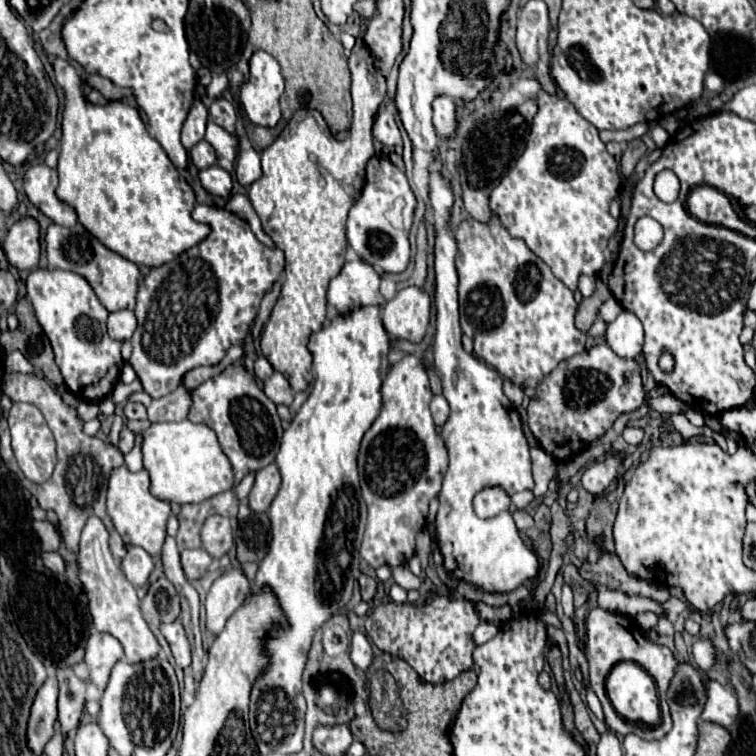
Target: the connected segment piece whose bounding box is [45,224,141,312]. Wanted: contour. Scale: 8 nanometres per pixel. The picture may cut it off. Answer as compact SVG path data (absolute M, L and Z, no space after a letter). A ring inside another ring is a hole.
M51 224L47 230L47 260L51 268L61 268L61 270L71 270L81 274L91 288L95 290L97 298L109 312L119 312L121 308L135 308L137 300L137 288L139 288L139 278L141 270L135 262L119 256L113 250L107 250L93 234L89 234L81 224L73 228L65 228L59 224Z

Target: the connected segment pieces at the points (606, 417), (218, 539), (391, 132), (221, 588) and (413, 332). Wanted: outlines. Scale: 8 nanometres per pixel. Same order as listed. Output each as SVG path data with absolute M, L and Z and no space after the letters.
M605 342L571 360L563 360L537 386L537 396L527 408L529 428L543 450L555 460L567 460L585 448L609 430L621 414L637 410L645 400L637 364L619 358Z
M209 516L203 524L201 530L201 540L203 540L203 548L213 556L213 558L221 558L229 552L229 548L233 546L233 530L231 530L231 522L225 516Z
M381 112L377 118L375 118L375 124L373 124L373 136L385 144L385 146L395 146L397 142L401 142L401 132L397 128L397 122L395 122L395 116L391 112Z
M233 566L227 572L223 572L221 578L215 580L205 600L207 630L211 630L217 636L225 628L227 618L243 604L249 592L249 580L245 578L239 566Z
M417 286L403 288L381 310L385 330L409 342L421 342L431 318L431 298Z

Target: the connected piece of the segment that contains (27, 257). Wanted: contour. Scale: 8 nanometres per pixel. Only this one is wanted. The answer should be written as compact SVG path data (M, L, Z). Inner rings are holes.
M27 216L15 222L3 242L7 260L17 270L31 270L39 262L41 254L41 226L35 218Z

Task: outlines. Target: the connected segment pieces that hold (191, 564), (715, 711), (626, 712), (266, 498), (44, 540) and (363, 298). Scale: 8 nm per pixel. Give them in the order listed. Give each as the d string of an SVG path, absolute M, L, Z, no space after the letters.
M203 548L183 550L183 552L181 552L181 566L183 566L185 576L187 576L189 580L195 580L195 578L205 576L211 560L213 560L213 558L211 558Z
M711 678L705 680L705 692L707 692L707 702L701 718L715 722L723 728L729 728L735 722L735 716L739 714L735 692L723 688L717 680Z
M617 664L607 676L607 696L614 709L630 721L649 726L661 722L657 686L639 664Z
M275 464L261 468L255 476L255 484L249 492L249 508L253 512L267 512L269 504L273 502L277 490L281 486L281 476Z
M33 520L31 527L39 536L43 550L48 552L57 551L61 543L61 538L56 526L54 526L48 520Z
M357 258L345 262L341 272L329 284L327 302L335 306L339 314L347 314L367 304L383 304L385 300L379 292L379 282L381 276L371 264L365 264L365 260Z

